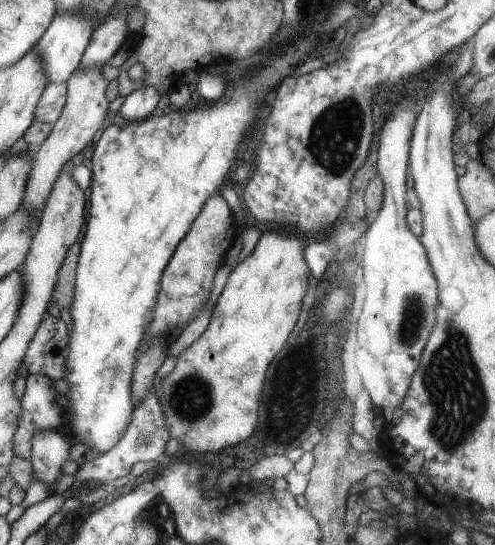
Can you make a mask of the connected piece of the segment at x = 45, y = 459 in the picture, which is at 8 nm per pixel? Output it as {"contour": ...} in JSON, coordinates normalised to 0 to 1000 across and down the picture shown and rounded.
{"contour":[[[77,791],[65,802],[61,842],[71,864],[71,873],[97,886],[109,899],[113,883],[125,868],[129,850],[141,842],[145,822],[133,794],[107,791]]]}

